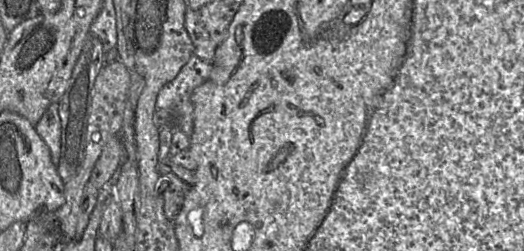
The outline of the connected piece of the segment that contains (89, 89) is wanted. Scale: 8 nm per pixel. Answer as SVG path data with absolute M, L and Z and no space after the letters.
M88 34L81 54L73 68L66 91L58 101L58 115L61 124L60 157L56 166L64 184L77 173L85 151L85 140L89 115L91 113L93 88L96 77L105 65L105 52L99 38Z

